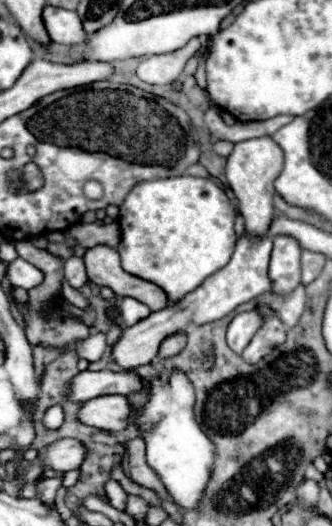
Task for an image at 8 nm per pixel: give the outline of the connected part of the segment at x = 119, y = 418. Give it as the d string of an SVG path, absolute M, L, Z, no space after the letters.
M119 394L97 396L97 398L81 404L77 418L85 426L101 428L107 432L117 432L127 426L129 412L131 412L131 408L129 408L129 402L125 396L119 396Z

